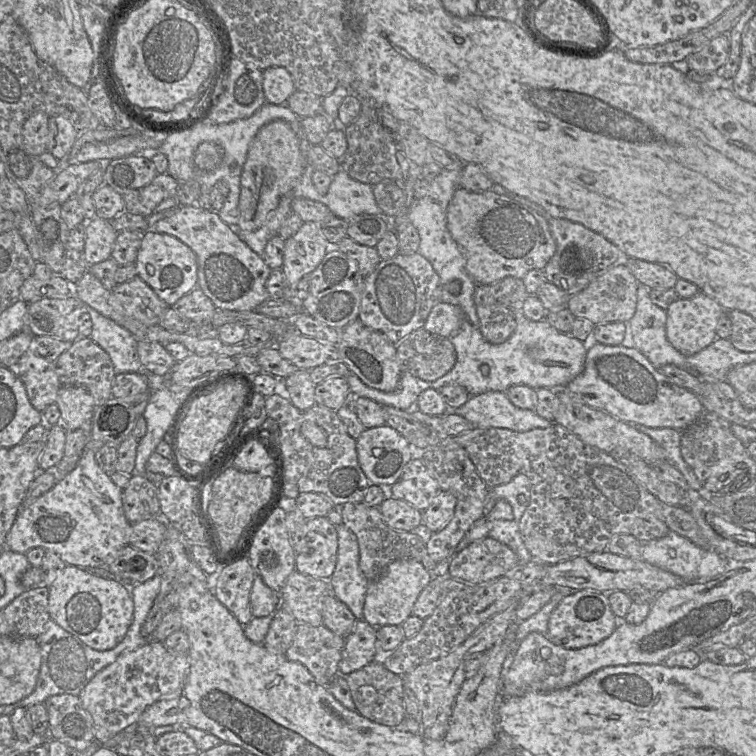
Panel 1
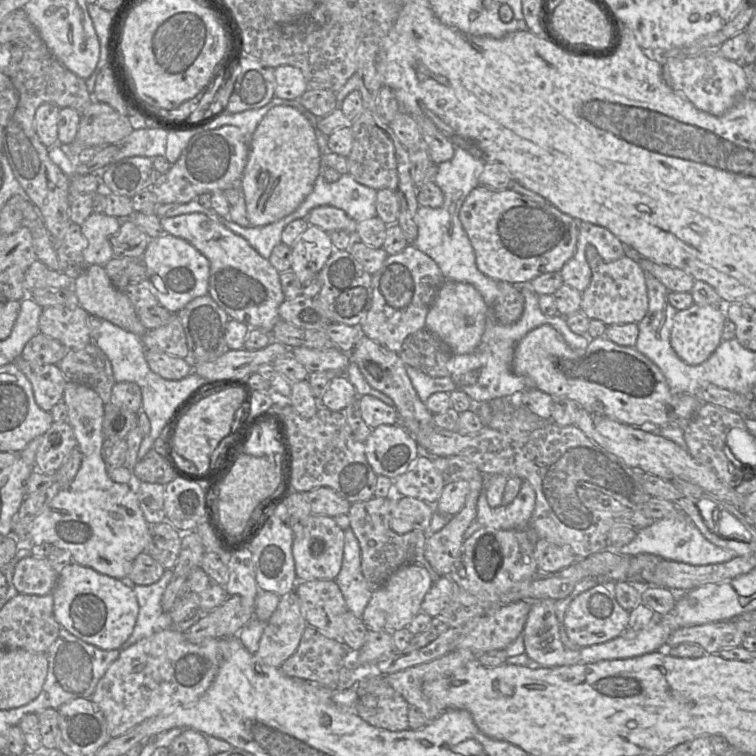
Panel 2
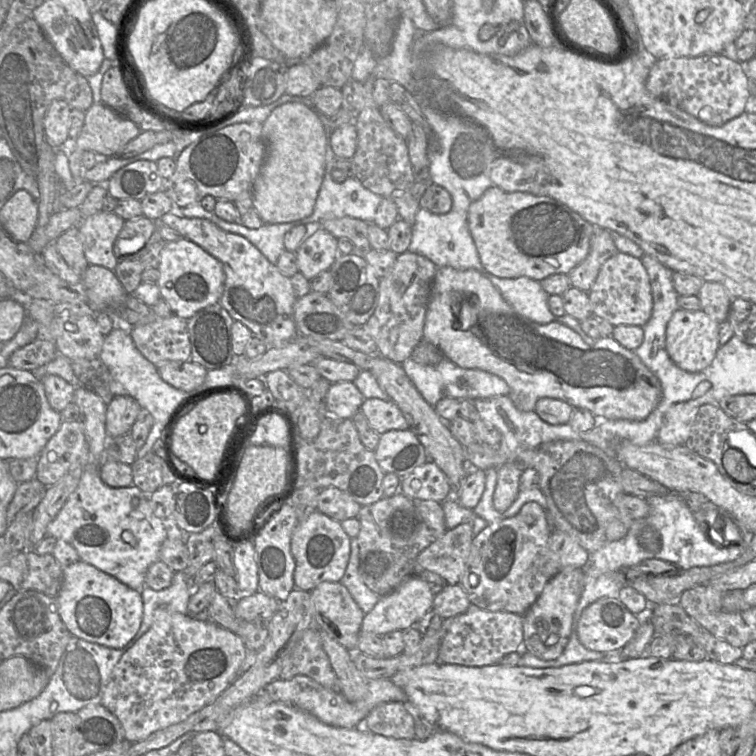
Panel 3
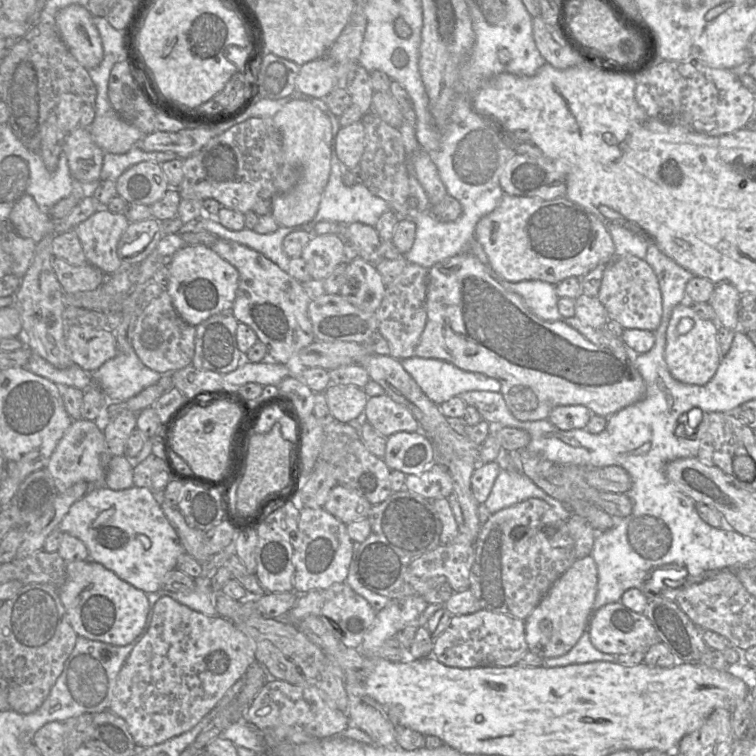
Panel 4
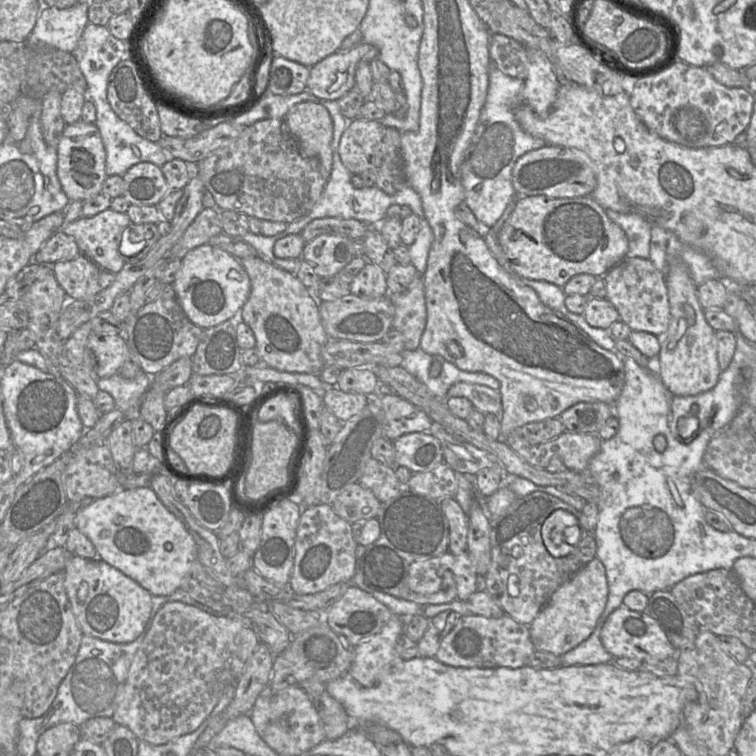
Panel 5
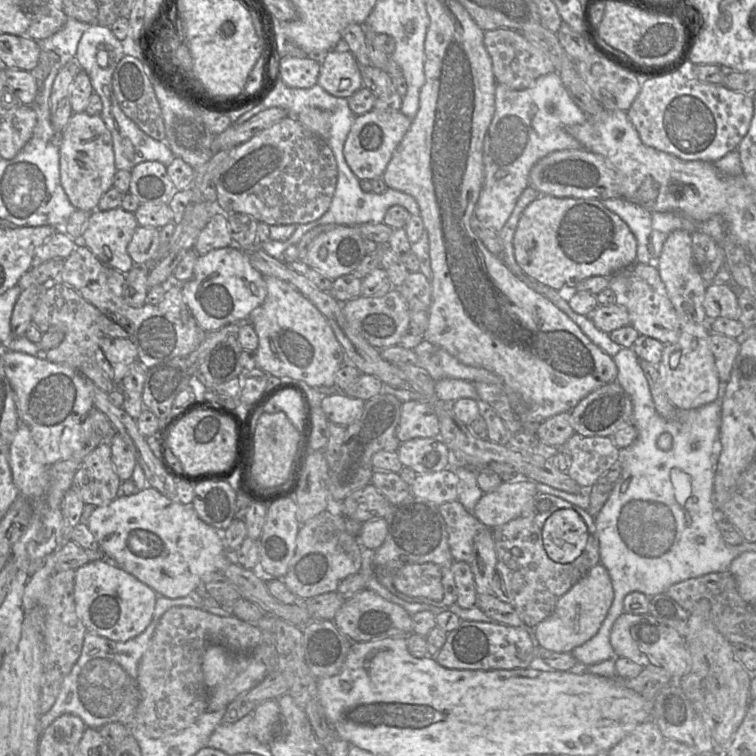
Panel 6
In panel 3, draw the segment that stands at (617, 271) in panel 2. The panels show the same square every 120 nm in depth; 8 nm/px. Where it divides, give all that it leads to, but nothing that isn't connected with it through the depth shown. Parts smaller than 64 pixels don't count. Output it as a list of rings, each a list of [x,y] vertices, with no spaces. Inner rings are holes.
[[[617,252],[602,265],[588,296],[592,314],[607,320],[613,326],[637,325],[643,327],[653,310],[650,278],[641,258]]]

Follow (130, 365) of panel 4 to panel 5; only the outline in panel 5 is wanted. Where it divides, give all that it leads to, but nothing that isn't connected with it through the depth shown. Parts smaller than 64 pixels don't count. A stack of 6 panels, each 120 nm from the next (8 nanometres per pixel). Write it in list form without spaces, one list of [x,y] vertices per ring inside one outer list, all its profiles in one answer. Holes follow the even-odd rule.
[[[142,370],[134,378],[125,378],[117,373],[108,378],[98,378],[97,386],[112,396],[116,408],[124,412],[126,418],[134,419],[139,416],[140,403],[150,388],[151,378]]]

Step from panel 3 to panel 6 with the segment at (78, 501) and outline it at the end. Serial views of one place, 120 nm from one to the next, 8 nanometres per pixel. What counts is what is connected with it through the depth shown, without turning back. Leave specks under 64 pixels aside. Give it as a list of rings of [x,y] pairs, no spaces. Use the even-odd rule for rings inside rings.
[[[147,487],[130,496],[117,497],[106,506],[96,507],[89,518],[87,526],[98,541],[101,551],[108,558],[107,561],[113,561],[120,568],[135,576],[141,582],[153,589],[158,596],[164,596],[169,599],[182,598],[191,595],[199,586],[202,586],[202,578],[206,574],[212,572],[223,573],[230,562],[234,561],[232,559],[232,553],[224,546],[222,531],[219,531],[202,521],[191,505],[184,505],[177,499],[169,499],[152,487]]]

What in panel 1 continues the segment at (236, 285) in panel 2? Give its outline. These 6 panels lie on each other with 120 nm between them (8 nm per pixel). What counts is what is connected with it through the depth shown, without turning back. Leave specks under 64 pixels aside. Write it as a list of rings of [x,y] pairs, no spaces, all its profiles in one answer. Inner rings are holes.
[[[181,206],[172,215],[158,220],[153,228],[154,231],[167,233],[189,246],[197,257],[198,285],[206,296],[212,301],[217,309],[234,311],[253,311],[263,301],[269,299],[266,289],[266,281],[272,269],[244,243],[218,215],[218,212],[208,211],[200,206]]]

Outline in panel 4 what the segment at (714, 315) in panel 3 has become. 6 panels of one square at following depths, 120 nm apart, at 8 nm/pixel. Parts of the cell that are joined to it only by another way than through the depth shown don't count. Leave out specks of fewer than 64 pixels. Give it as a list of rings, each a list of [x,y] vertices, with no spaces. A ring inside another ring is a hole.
[[[729,282],[716,284],[714,292],[709,300],[713,307],[717,324],[734,331],[739,329],[739,304],[742,295]]]

